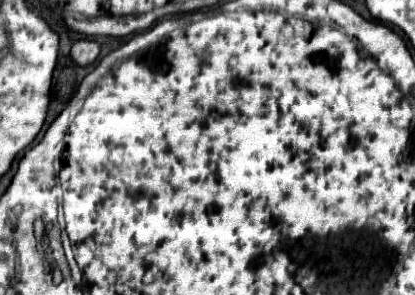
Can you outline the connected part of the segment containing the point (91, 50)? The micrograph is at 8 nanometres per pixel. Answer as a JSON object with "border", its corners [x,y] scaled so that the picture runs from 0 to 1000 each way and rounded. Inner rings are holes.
{"border":[[[188,136],[173,149],[169,169],[169,197],[188,217],[188,224],[217,224],[231,197],[236,197],[236,149],[222,136]]]}

